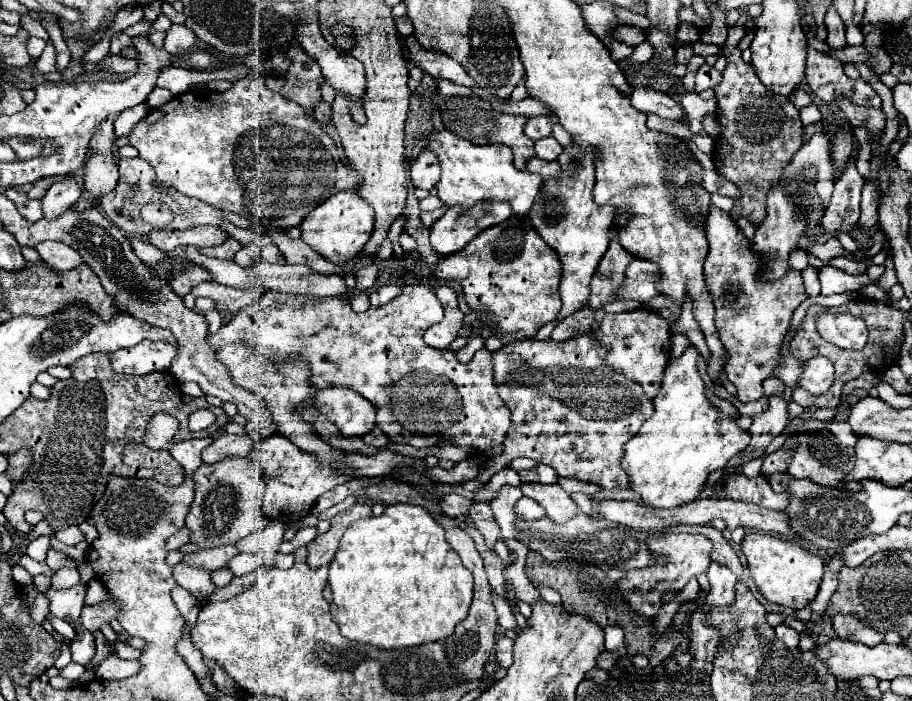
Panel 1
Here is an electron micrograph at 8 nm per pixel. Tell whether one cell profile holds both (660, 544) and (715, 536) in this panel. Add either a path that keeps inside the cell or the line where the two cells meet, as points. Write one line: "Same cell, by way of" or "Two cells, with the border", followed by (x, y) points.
Two cells, with the border (663, 534), (703, 534), (705, 537), (707, 537), (707, 539), (710, 539), (712, 541), (712, 560)

